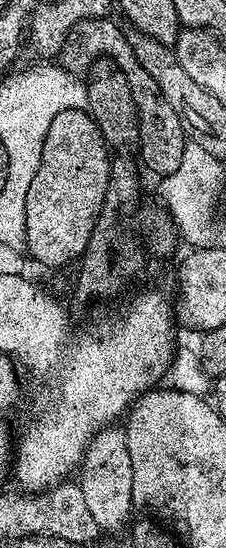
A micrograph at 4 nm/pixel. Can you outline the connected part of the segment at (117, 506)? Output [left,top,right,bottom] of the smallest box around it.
[80,428,132,531]

